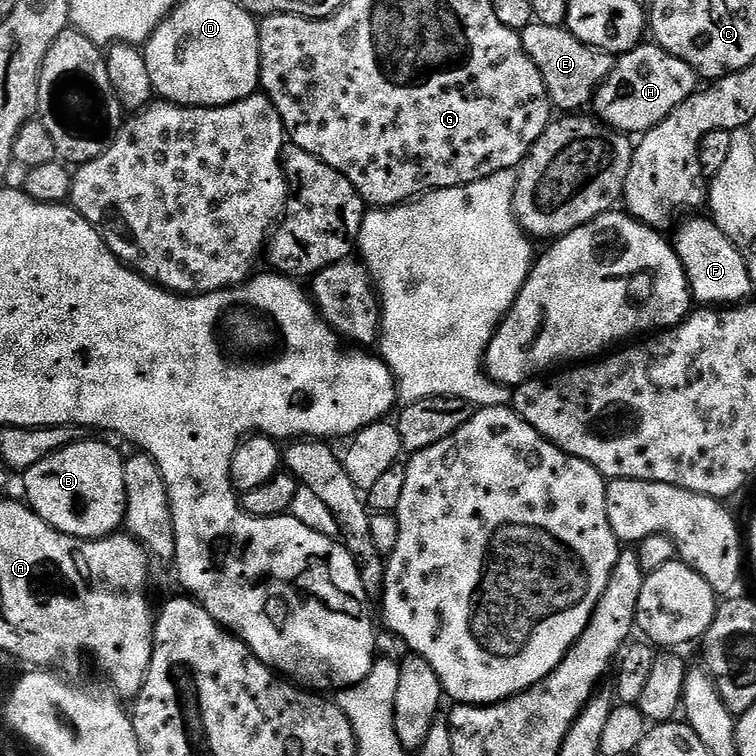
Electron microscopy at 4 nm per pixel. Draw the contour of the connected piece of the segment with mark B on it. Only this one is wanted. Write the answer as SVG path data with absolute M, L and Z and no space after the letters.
M85 438L51 452L24 473L24 492L29 508L54 530L83 540L113 535L124 523L126 482L122 482L124 456L100 440Z

